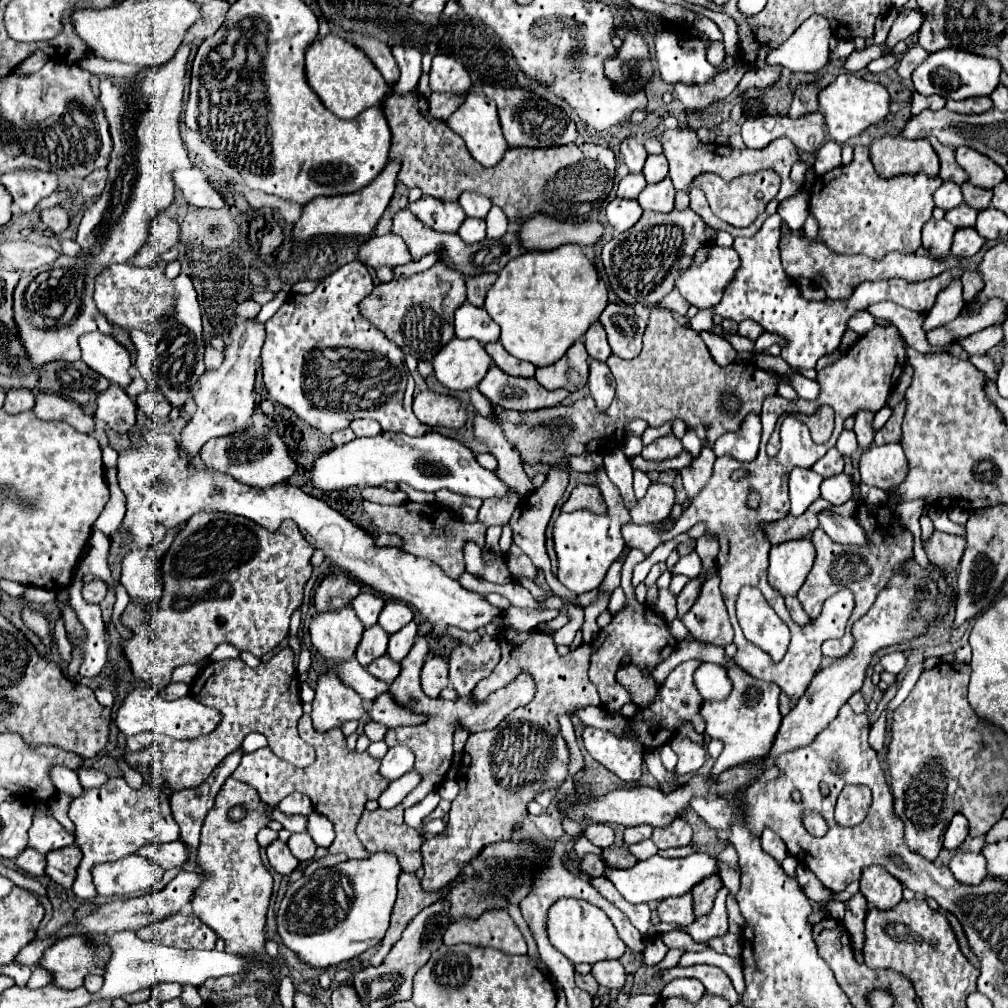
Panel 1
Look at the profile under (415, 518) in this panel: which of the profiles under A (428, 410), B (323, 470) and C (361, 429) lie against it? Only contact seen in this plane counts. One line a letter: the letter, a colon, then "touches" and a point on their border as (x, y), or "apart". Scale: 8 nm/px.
A: apart
B: touches (499, 498)
C: apart

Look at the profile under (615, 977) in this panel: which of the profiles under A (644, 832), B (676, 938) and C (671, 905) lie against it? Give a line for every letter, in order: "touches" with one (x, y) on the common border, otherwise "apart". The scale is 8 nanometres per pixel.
A: apart
B: apart
C: apart

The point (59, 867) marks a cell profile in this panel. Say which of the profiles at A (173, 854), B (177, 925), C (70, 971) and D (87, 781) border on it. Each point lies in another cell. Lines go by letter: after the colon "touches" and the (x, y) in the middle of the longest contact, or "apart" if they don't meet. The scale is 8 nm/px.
A: apart
B: apart
C: apart
D: apart

